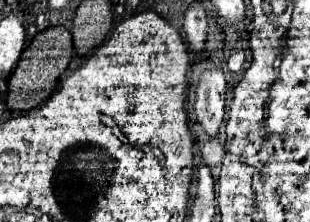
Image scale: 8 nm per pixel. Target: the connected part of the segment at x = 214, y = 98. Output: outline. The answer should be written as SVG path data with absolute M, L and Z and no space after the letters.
M214 66L212 70L202 74L196 88L194 112L198 124L202 124L206 134L218 136L226 116L226 82L220 68Z

